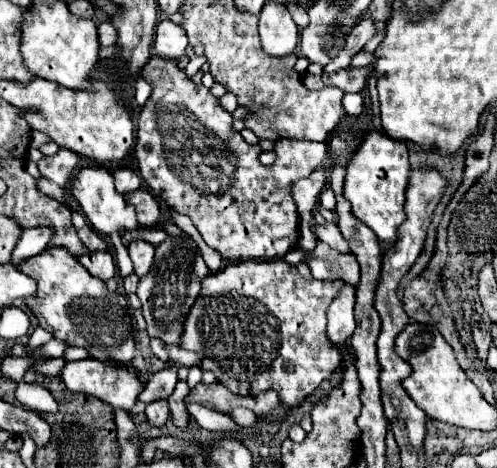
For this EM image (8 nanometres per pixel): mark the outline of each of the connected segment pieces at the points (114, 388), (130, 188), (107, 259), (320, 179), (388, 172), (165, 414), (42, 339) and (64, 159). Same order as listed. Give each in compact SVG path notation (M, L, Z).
M92 358L66 362L64 368L60 370L60 380L74 394L88 394L88 396L94 396L94 398L98 398L98 400L102 400L114 408L122 408L122 410L130 410L136 404L136 398L144 388L134 370L122 370L122 366L110 366L110 364L94 362Z
M118 168L114 172L114 184L116 184L116 190L120 194L128 194L128 192L134 192L134 190L142 188L142 178L128 168Z
M90 252L80 258L80 264L96 278L100 280L110 280L114 278L114 258L110 252Z
M316 168L308 178L300 178L292 182L292 198L300 212L300 222L312 220L312 210L316 206L316 198L320 196L322 186L326 184L328 172L324 168Z
M370 132L358 146L346 170L348 174L344 182L344 196L352 204L354 218L366 224L382 244L394 246L398 238L396 236L398 226L406 218L404 202L410 180L410 162L408 162L406 144L402 140L386 138L386 134L382 132Z
M162 400L162 402L150 402L146 404L146 418L152 426L164 426L166 420L170 418L170 410L168 410L168 402Z
M37 327L33 330L31 335L29 336L29 347L37 347L47 343L49 340L53 338L50 332L44 330L41 327Z
M60 148L56 156L50 156L50 158L44 156L38 162L42 176L58 186L66 186L70 182L76 166L78 166L78 154L74 154L66 148Z

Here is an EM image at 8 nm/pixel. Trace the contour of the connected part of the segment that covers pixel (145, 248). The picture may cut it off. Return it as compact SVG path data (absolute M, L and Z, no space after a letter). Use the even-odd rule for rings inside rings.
M132 240L128 244L128 252L134 262L134 274L138 278L144 278L152 270L152 264L154 264L154 246L144 240Z

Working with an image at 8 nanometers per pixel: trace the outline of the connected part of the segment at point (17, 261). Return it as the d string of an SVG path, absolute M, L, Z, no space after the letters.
M32 228L32 230L24 230L14 252L12 252L12 264L20 266L24 260L40 254L46 248L46 242L50 240L50 230L46 228Z

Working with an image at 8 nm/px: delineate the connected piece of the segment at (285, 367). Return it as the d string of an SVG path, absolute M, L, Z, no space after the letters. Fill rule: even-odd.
M282 260L272 262L234 262L218 274L210 274L202 282L198 302L186 318L186 334L182 348L194 350L202 356L200 368L216 374L218 382L228 386L234 394L260 394L276 390L286 406L300 404L310 396L332 372L340 366L338 348L326 338L326 308L342 290L342 282L316 280L306 264L288 264Z

